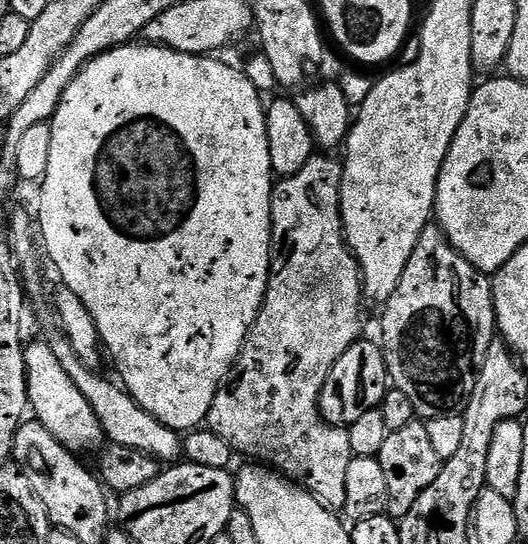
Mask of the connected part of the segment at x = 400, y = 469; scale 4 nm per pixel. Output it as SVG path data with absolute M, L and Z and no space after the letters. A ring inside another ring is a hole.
M422 419L408 423L408 427L400 427L400 431L392 431L388 439L384 439L384 447L380 447L377 459L388 483L388 513L395 519L412 511L416 499L420 499L420 495L424 495L424 491L436 483L436 475L440 475L444 464L440 455L436 455L426 421Z

